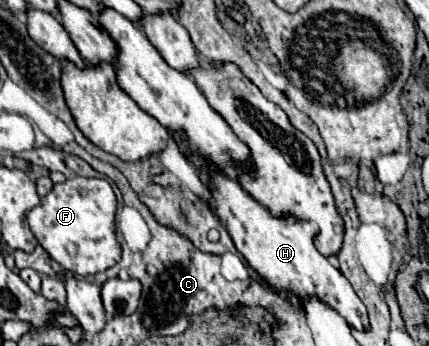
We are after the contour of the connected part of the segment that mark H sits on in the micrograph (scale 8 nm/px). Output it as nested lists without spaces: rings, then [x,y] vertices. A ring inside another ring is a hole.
[[[213,164],[203,166],[201,178],[205,188],[209,188],[209,194],[213,196],[207,206],[229,232],[235,248],[259,276],[263,276],[275,290],[287,290],[295,298],[315,296],[327,302],[347,320],[349,326],[357,330],[365,330],[369,326],[367,310],[357,298],[349,280],[313,246],[317,224],[313,224],[311,220],[301,220],[293,214],[273,216],[269,208],[253,200],[253,196],[249,196],[249,192],[245,192],[237,180],[233,180]]]

